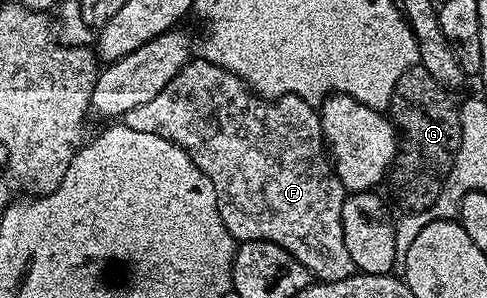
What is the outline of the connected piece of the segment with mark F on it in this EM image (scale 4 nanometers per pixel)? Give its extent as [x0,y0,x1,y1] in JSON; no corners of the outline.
[121,59,356,281]

